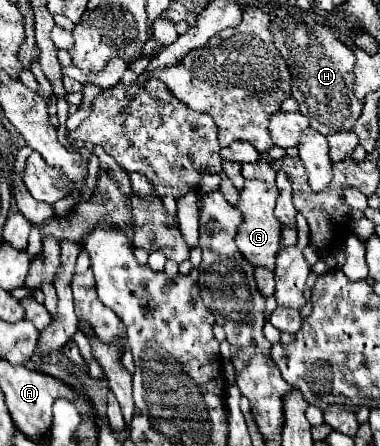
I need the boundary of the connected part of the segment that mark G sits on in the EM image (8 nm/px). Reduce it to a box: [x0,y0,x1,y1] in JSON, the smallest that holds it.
[235,180,281,268]

